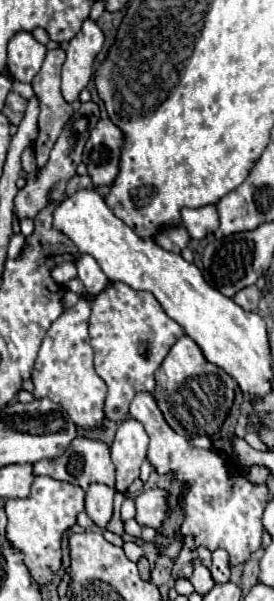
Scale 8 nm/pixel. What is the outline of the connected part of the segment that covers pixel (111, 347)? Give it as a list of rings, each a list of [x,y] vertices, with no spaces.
[[[114,282],[94,298],[88,330],[96,372],[108,386],[104,414],[114,422],[122,422],[128,416],[128,406],[136,392],[154,392],[154,372],[184,330],[166,316],[152,292],[132,290],[122,282]]]

